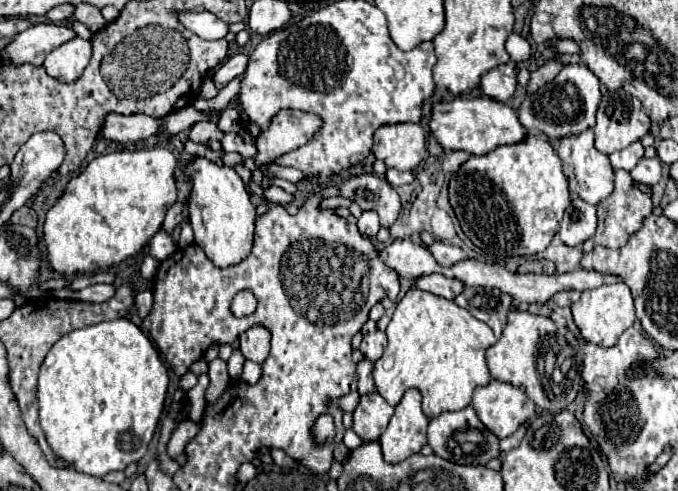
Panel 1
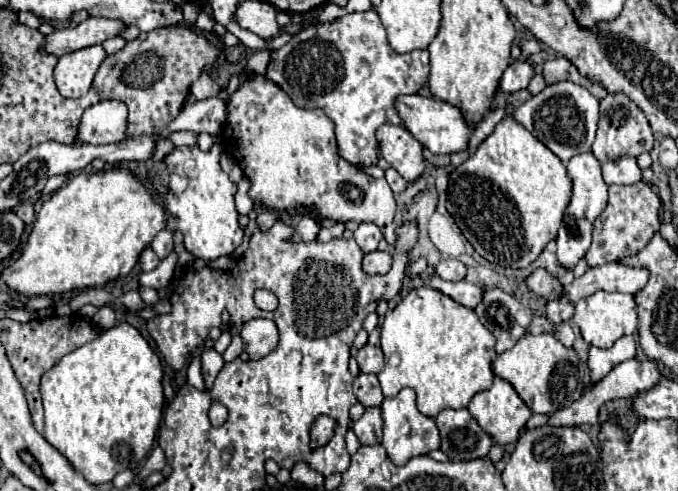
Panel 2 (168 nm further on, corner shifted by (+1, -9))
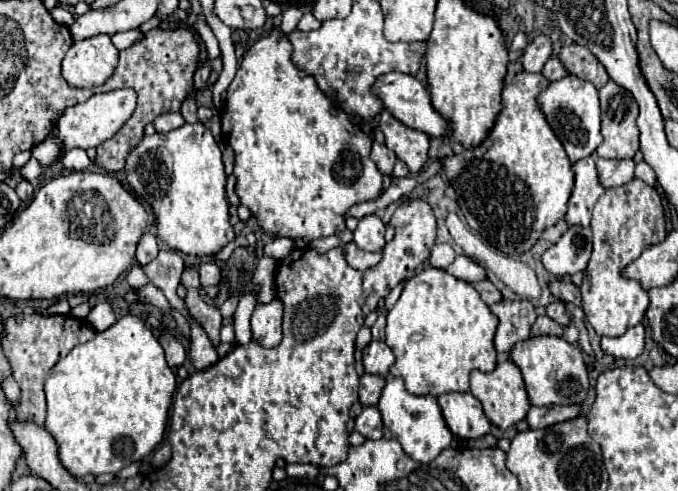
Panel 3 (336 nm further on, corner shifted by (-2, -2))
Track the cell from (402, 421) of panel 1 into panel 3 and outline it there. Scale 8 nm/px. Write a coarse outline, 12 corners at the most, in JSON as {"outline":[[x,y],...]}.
{"outline":[[389,378],[377,404],[415,462],[451,446],[437,398]]}

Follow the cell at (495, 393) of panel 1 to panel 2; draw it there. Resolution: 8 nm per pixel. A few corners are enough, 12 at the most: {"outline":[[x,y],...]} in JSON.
{"outline":[[502,377],[468,403],[470,415],[498,443],[516,443],[532,417]]}

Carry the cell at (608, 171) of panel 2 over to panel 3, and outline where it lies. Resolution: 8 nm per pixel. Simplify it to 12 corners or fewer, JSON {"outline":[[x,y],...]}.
{"outline":[[631,158],[597,160],[601,184],[621,186],[633,178]]}

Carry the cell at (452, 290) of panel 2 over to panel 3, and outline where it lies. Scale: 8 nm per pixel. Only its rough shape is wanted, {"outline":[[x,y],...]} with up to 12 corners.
{"outline":[[489,280],[471,284],[485,304],[495,304],[501,292]]}

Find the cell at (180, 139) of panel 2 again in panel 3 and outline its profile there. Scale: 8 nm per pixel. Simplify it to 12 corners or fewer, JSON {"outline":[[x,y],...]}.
{"outline":[[179,112],[159,116],[153,126],[167,134],[185,124]]}

